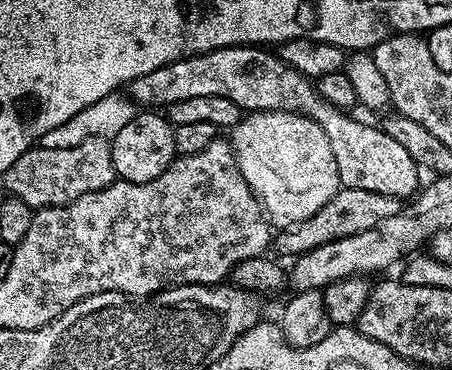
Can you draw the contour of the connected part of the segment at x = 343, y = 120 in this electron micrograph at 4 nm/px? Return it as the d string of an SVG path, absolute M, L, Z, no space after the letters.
M233 44L229 48L212 48L202 56L187 56L184 60L176 60L167 66L159 66L159 70L151 70L151 74L143 74L143 78L135 78L127 86L127 95L134 104L146 109L168 109L170 104L181 102L183 98L203 98L204 96L218 96L231 98L235 106L239 106L246 113L250 112L298 112L301 116L311 118L323 126L327 134L327 142L331 142L331 154L335 154L335 166L339 170L342 185L355 190L371 190L375 194L400 196L409 198L418 191L417 173L419 167L410 154L399 146L390 134L384 132L381 126L372 128L361 120L352 120L348 111L337 108L327 102L317 93L317 85L309 77L299 74L287 62L283 62L276 51L265 46L251 44Z

